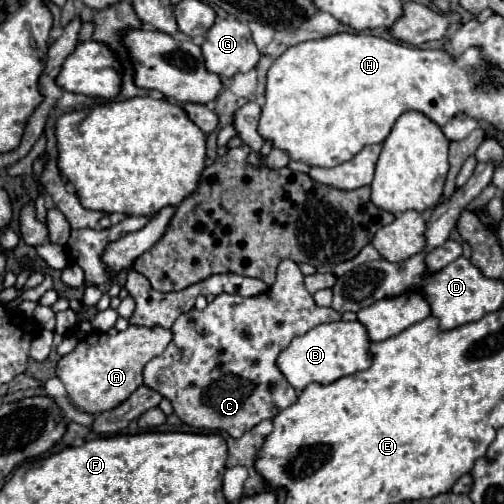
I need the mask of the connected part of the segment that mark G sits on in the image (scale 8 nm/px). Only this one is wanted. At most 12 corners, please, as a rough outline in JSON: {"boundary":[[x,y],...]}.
{"boundary":[[217,20],[201,50],[207,70],[225,78],[261,58],[251,30]]}

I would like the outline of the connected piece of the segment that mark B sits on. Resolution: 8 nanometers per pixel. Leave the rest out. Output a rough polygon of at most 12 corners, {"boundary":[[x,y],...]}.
{"boundary":[[319,324],[277,358],[301,392],[367,370],[367,328]]}

